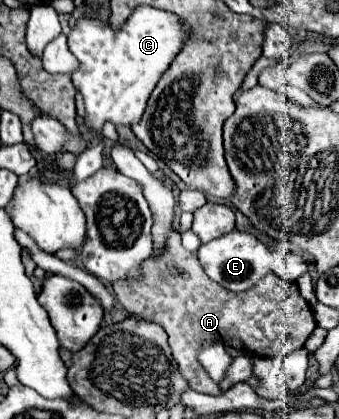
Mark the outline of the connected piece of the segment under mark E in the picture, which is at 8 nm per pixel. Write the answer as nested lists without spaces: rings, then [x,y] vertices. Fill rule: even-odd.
[[[231,231],[225,237],[219,237],[215,241],[203,243],[197,249],[197,257],[201,267],[205,269],[205,273],[217,281],[219,285],[223,285],[225,289],[231,291],[245,291],[249,287],[253,287],[263,275],[271,273],[271,251],[267,249],[265,243],[261,243],[255,235],[251,233],[241,233],[241,231]]]

